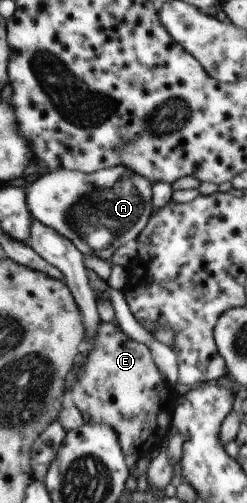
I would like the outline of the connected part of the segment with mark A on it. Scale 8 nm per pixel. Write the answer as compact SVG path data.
M124 166L88 174L59 168L56 172L40 173L33 183L23 183L26 204L33 218L68 238L84 256L95 254L88 246L86 236L102 228L110 230L112 238L120 236L120 246L137 240L150 220L152 185L148 178Z

